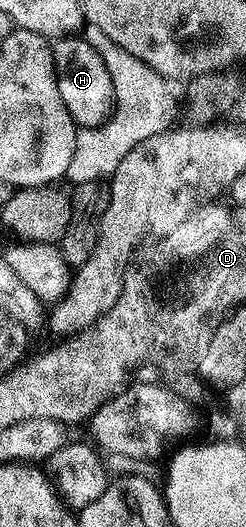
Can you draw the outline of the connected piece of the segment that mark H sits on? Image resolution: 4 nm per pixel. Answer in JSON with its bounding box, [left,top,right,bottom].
[52,36,114,128]

